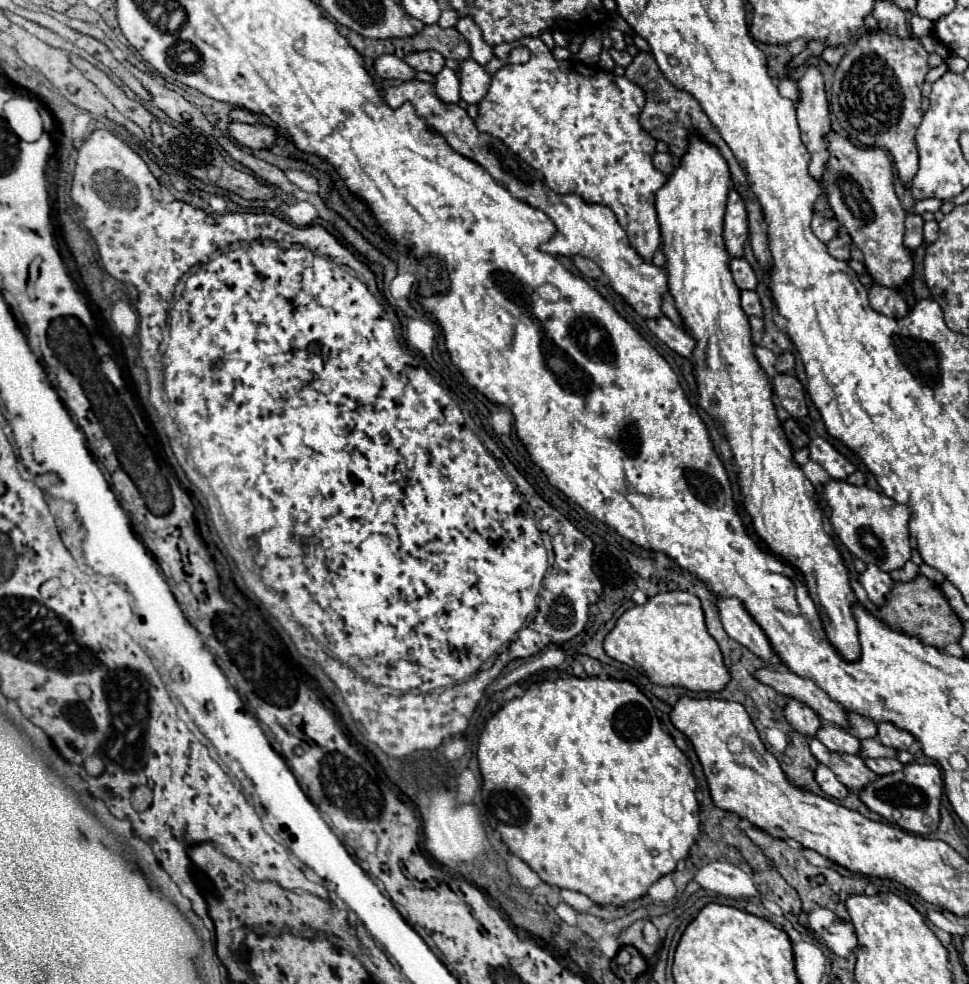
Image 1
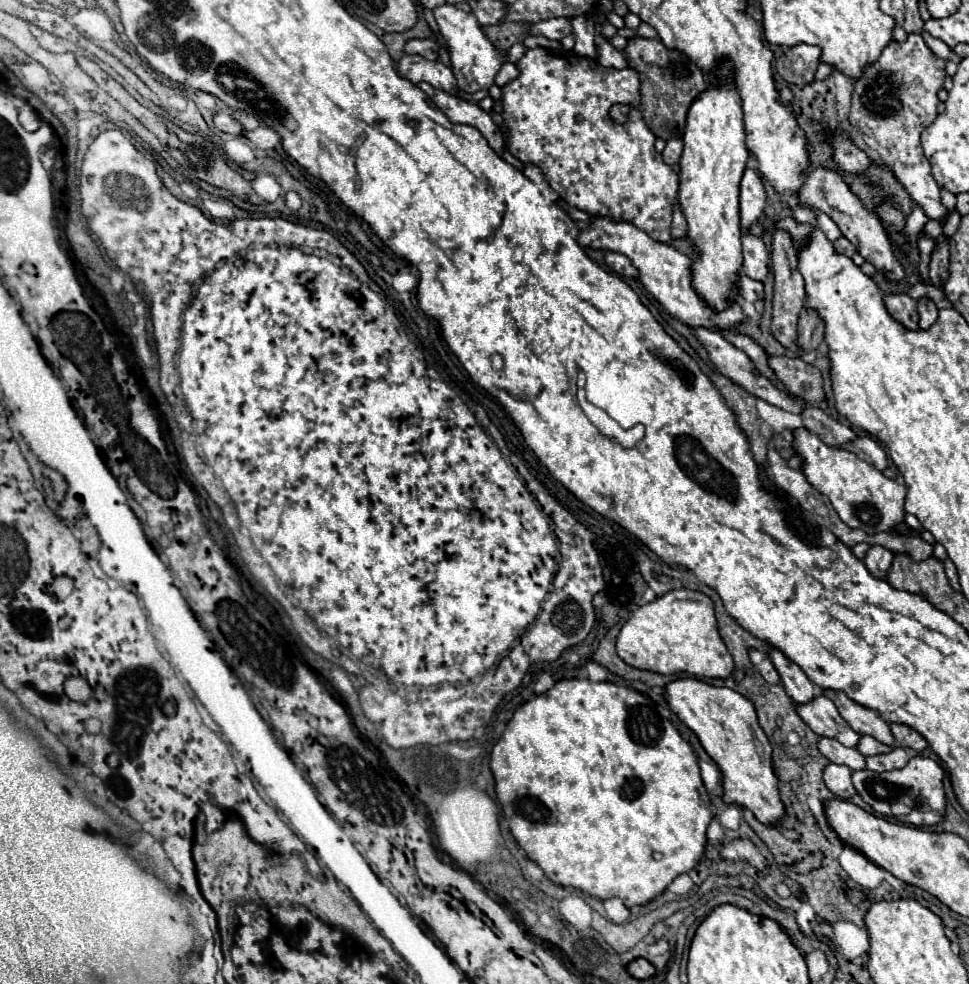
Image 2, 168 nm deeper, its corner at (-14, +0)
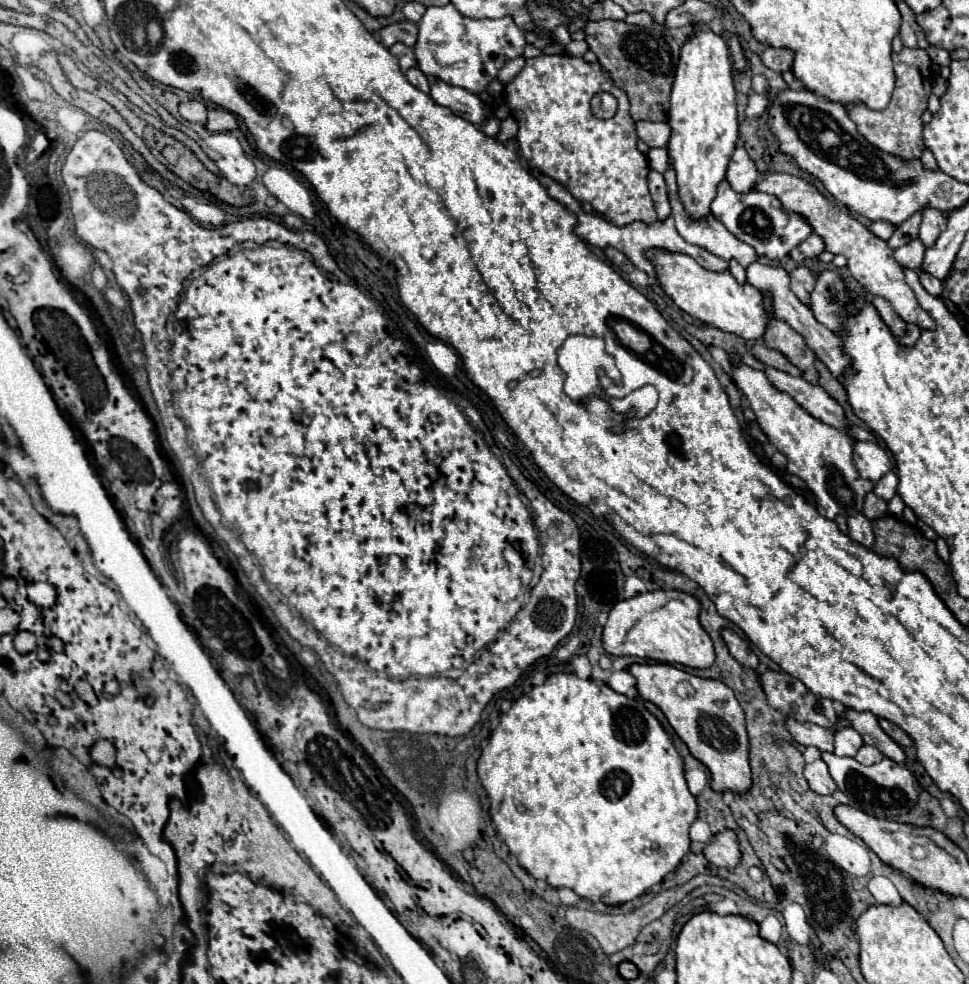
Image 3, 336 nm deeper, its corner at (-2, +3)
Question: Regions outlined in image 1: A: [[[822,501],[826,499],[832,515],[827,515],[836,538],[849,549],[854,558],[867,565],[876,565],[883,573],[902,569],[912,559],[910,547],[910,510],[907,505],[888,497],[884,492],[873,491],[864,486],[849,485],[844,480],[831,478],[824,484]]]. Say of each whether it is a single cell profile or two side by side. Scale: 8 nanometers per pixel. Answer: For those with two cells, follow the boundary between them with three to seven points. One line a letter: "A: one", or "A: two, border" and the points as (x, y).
A: one

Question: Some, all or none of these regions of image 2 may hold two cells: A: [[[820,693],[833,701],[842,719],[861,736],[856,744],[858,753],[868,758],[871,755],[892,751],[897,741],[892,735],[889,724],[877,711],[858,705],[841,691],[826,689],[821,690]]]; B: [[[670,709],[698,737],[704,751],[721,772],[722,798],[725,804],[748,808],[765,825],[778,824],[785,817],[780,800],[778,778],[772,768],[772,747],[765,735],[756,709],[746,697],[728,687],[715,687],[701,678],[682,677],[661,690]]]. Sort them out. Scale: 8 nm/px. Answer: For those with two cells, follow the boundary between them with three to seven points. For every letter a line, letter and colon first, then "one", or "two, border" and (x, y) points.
A: two, border (861, 736), (867, 734), (884, 744), (893, 746)
B: one

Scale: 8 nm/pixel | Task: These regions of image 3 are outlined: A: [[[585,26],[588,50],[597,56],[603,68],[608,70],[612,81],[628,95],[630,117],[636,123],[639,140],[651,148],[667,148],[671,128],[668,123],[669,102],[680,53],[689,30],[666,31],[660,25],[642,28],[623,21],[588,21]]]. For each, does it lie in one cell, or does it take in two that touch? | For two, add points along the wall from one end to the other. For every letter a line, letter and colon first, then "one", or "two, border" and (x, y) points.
A: two, border (667, 121), (638, 121), (636, 123)

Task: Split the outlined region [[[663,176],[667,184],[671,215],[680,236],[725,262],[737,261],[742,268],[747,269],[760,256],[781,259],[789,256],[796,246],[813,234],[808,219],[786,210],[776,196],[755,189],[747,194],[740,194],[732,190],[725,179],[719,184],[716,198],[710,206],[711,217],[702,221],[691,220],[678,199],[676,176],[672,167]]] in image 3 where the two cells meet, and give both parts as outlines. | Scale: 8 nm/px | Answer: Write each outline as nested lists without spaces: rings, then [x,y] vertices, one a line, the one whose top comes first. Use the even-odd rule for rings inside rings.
[[[670,167],[663,176],[667,184],[671,215],[674,218],[676,230],[678,230],[680,236],[682,236],[686,242],[708,251],[710,254],[713,254],[713,256],[722,258],[725,262],[737,261],[740,263],[740,266],[745,269],[757,261],[759,256],[756,255],[756,250],[752,249],[752,246],[749,246],[746,242],[741,242],[740,239],[736,238],[736,235],[732,234],[731,230],[728,230],[722,222],[716,221],[715,217],[708,217],[702,221],[691,220],[686,210],[684,210],[682,203],[680,203],[680,199],[678,199],[676,176],[672,167]]]
[[[725,179],[718,186],[710,210],[711,217],[722,222],[741,242],[752,246],[759,257],[765,256],[770,259],[787,257],[796,246],[813,234],[808,219],[796,212],[786,210],[776,196],[755,189],[747,194],[740,194],[732,190]]]

